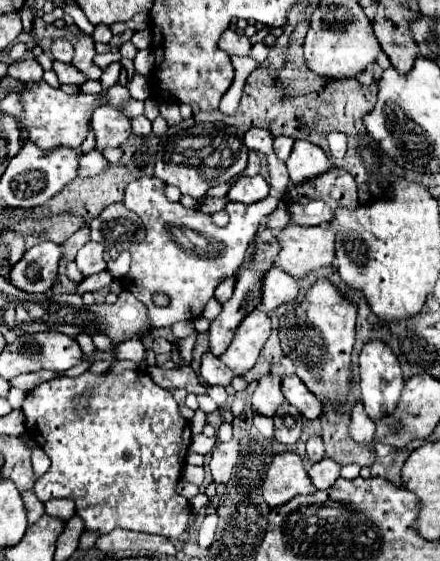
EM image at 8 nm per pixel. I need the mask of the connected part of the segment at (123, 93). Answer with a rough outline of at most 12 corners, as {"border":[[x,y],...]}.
{"border":[[115,85],[107,95],[111,105],[121,107],[121,103],[131,97],[123,85]]}

